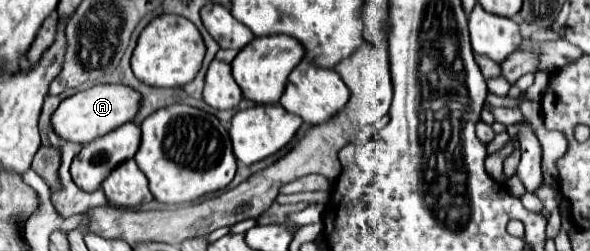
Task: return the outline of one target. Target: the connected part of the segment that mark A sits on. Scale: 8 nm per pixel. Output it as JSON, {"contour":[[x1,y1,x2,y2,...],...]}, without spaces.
{"contour":[[97,84,83,92,77,92,71,98,65,98,51,116,51,124,63,140,89,144,91,140,115,130,117,126,131,122,139,112,139,104,141,104,139,92,125,84]]}

